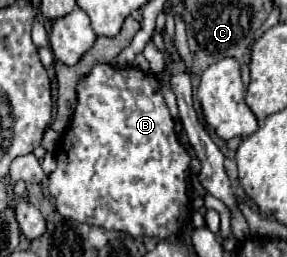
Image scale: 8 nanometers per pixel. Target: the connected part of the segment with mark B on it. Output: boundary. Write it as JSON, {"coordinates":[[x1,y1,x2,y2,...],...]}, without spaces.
{"coordinates":[[97,64,77,86,75,114,69,124,69,134,63,134,61,150,55,160,57,170,49,176,49,192,63,218,161,240,175,238,189,220,191,204,185,176,191,156,177,140,173,118,161,94,161,84,153,74,143,74,143,70,135,66]]}

